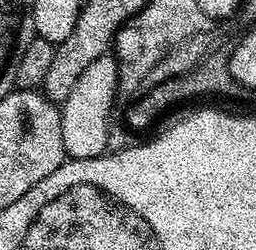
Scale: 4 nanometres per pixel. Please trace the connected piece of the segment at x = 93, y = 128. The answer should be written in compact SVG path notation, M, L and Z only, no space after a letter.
M107 53L97 57L88 66L83 76L77 81L66 100L60 103L62 128L66 134L66 153L70 159L95 159L98 155L107 154L110 143L110 110L118 99L118 61L113 54Z

